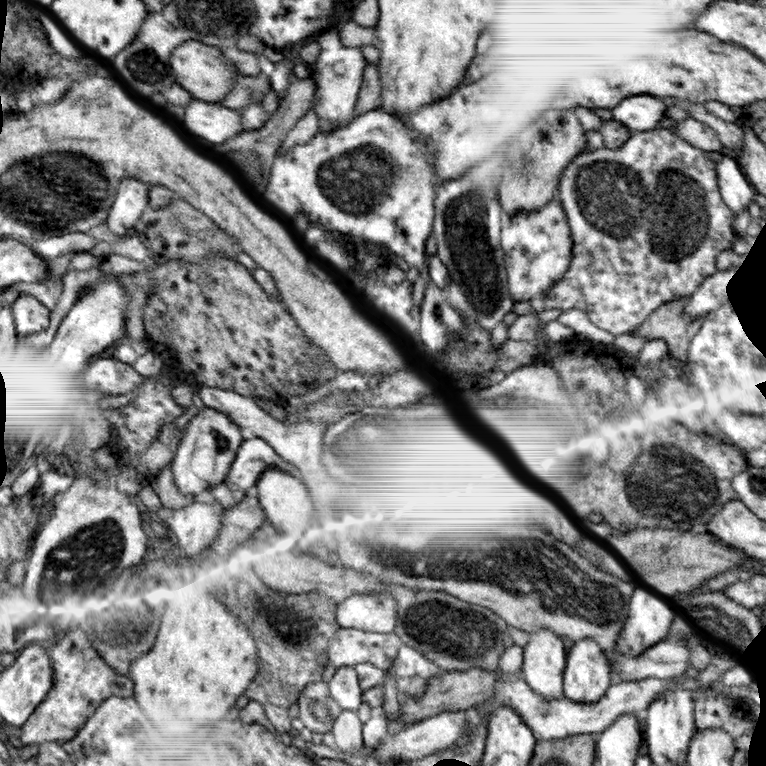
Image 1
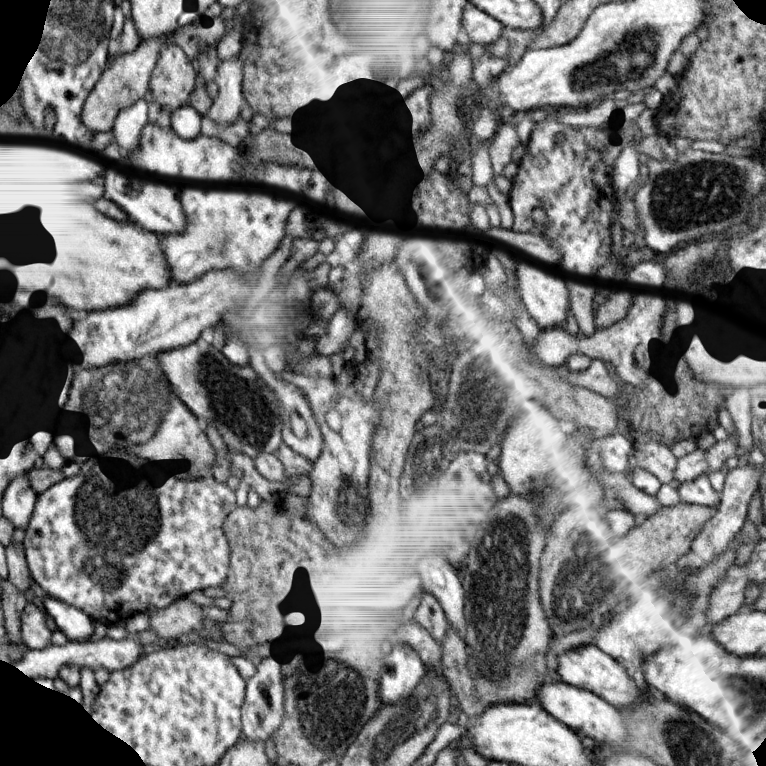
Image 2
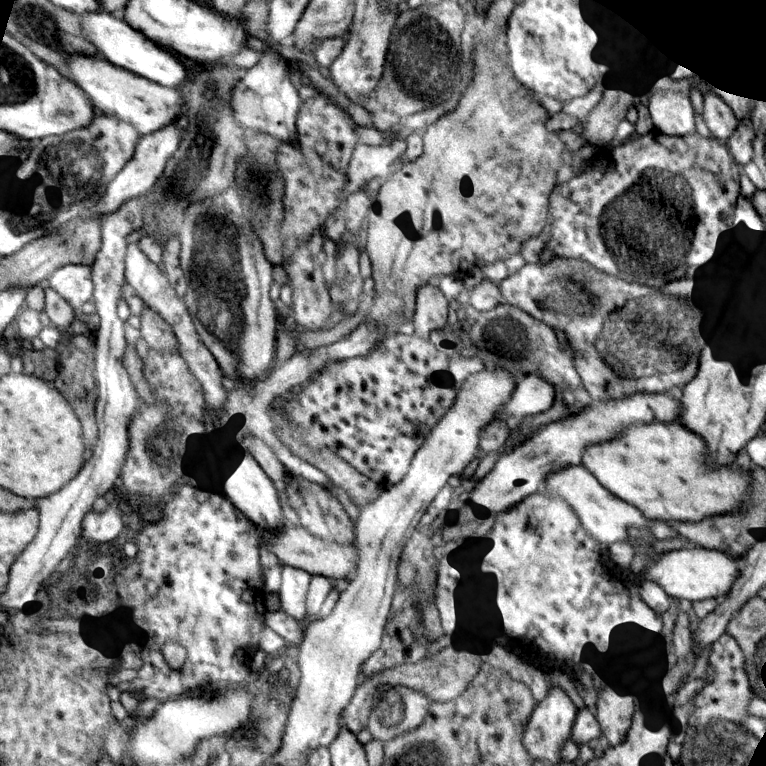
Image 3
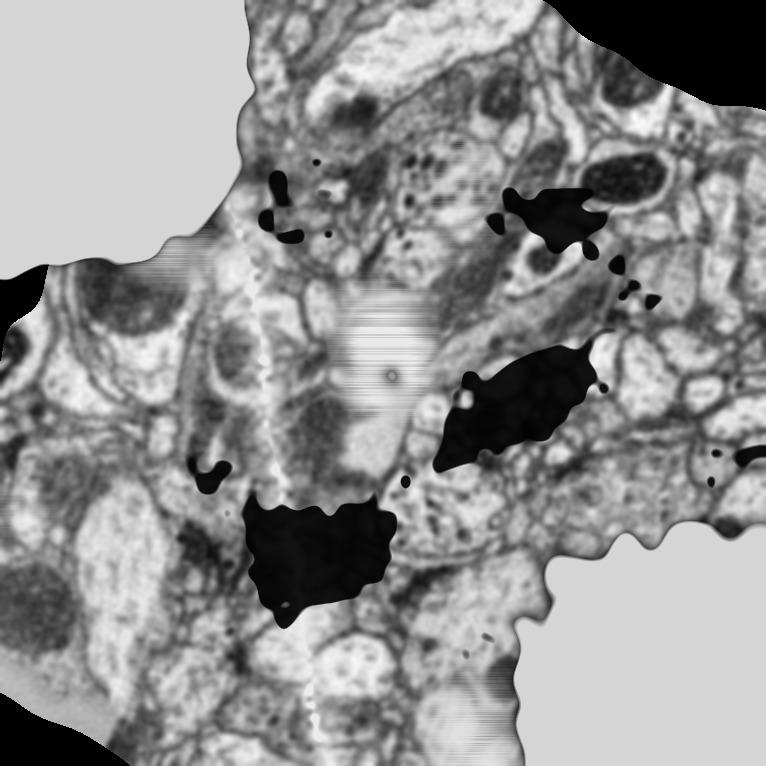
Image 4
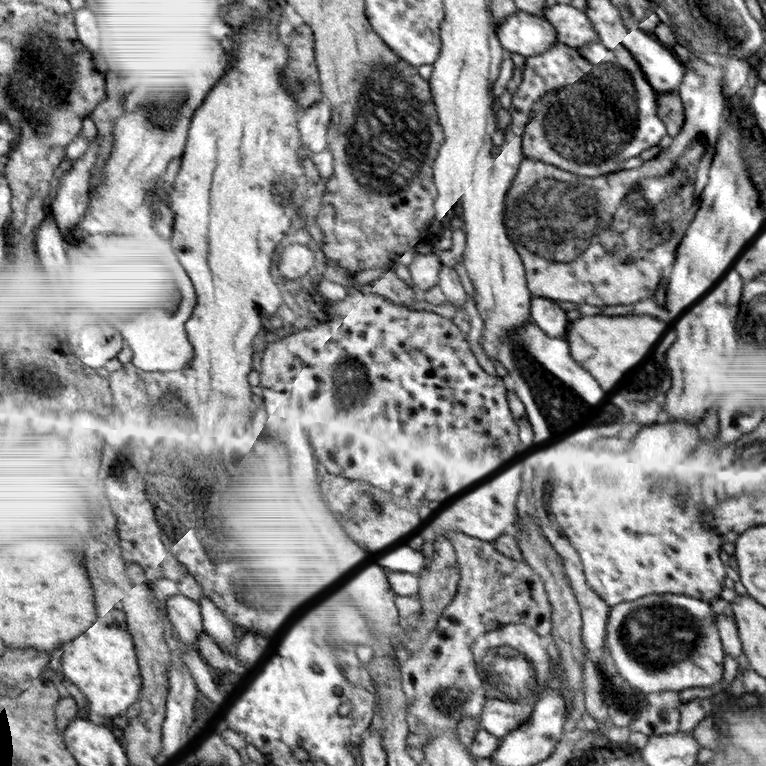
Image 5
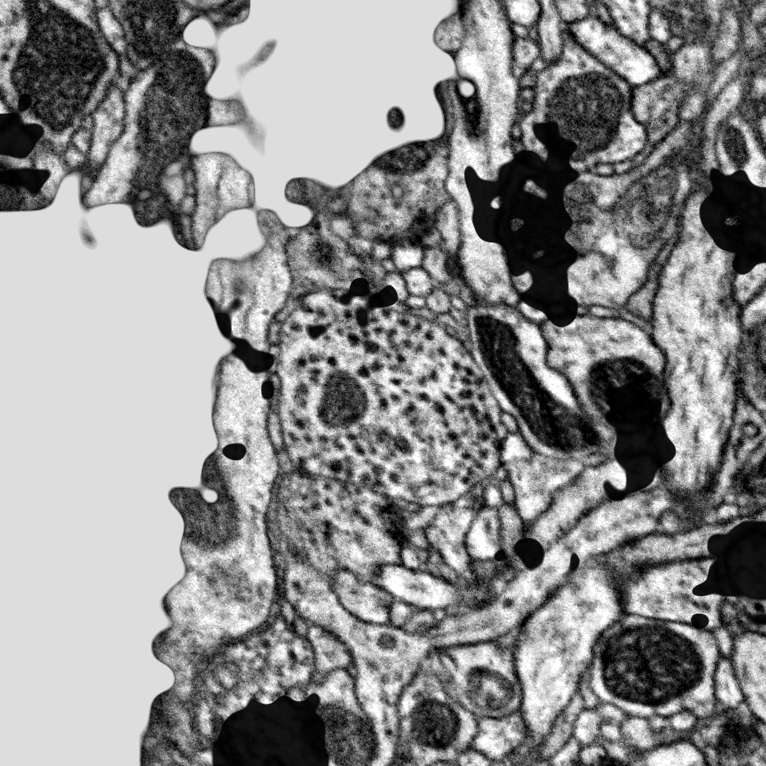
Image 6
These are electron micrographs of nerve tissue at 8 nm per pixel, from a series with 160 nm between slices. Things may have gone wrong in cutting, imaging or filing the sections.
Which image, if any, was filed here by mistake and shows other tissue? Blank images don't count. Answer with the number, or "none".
4

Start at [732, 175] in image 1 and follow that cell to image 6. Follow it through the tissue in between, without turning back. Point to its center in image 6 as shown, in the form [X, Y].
[523, 6]

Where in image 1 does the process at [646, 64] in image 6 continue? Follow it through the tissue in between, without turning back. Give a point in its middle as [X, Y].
[640, 111]

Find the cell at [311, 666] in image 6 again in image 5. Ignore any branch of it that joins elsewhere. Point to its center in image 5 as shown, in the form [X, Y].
[317, 695]

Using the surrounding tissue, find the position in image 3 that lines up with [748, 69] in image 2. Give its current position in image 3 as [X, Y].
[33, 717]

